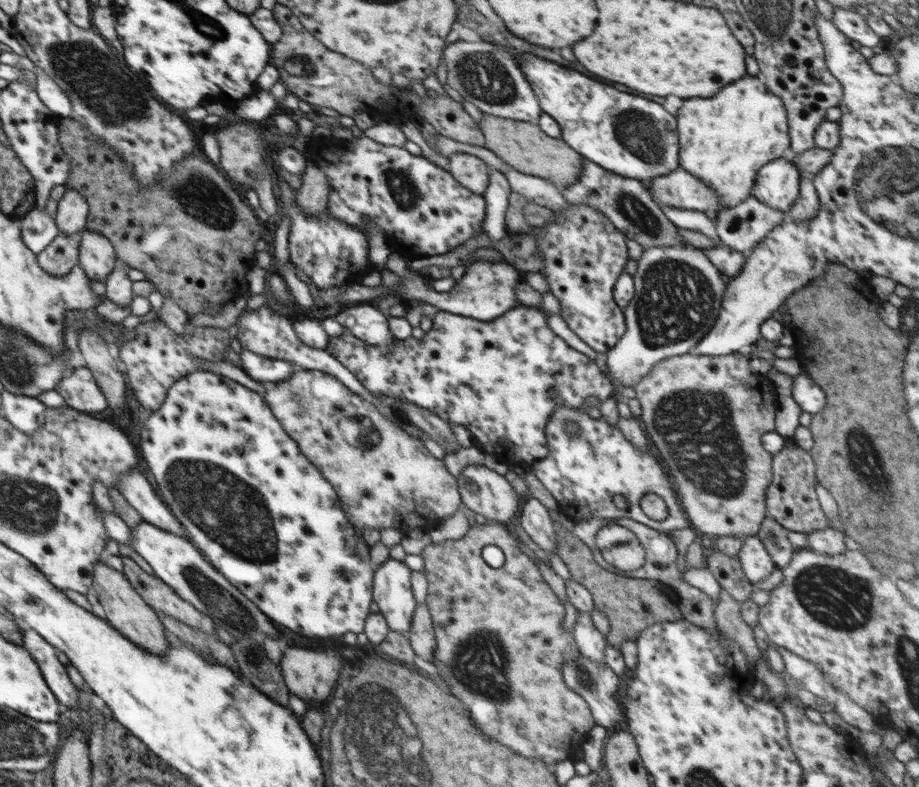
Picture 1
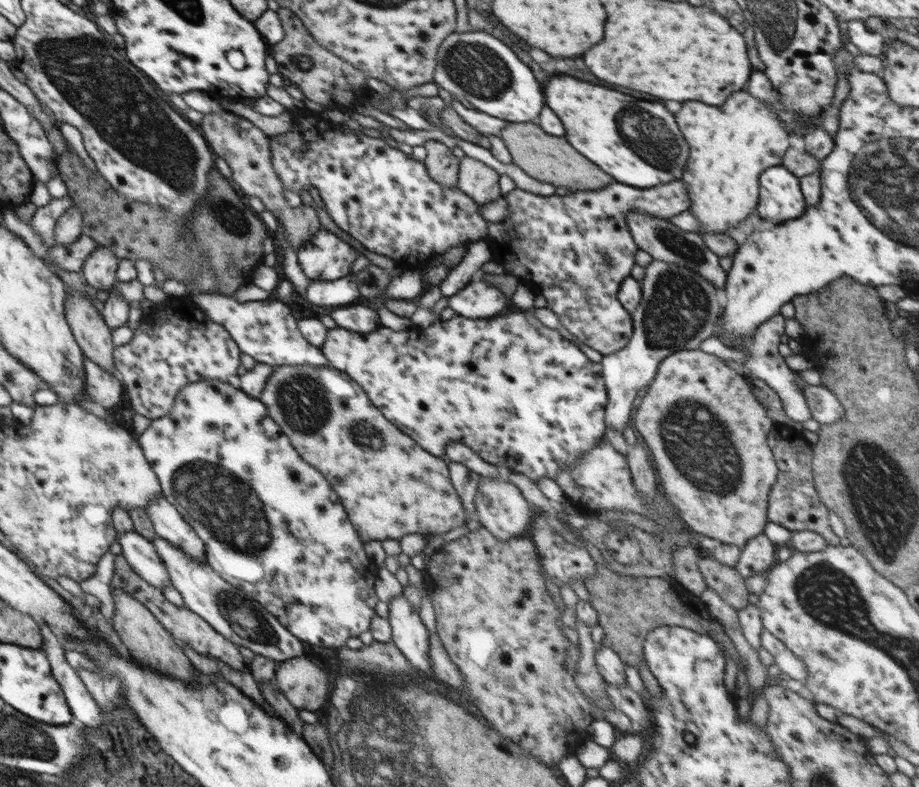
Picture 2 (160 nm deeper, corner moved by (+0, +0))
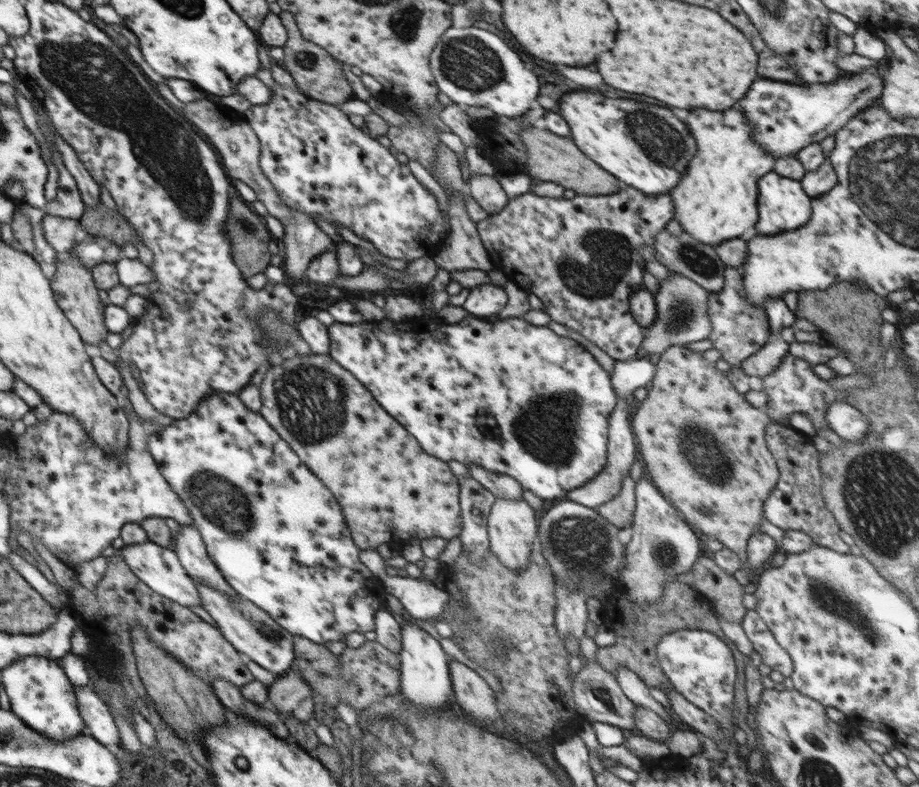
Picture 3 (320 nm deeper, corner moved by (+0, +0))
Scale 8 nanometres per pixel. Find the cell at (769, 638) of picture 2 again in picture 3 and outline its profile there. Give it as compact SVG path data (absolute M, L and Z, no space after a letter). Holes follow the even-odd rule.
M748 610L740 623L762 662L770 666L771 670L778 670L784 677L790 677L794 672L793 660L778 644L760 615L755 610Z

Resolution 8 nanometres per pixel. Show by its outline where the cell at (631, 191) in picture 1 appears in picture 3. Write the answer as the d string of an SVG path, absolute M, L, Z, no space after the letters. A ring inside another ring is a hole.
M666 227L663 228L656 235L656 240L653 242L653 258L710 292L718 292L724 288L727 265L722 262L715 247L692 238L687 232L672 236Z

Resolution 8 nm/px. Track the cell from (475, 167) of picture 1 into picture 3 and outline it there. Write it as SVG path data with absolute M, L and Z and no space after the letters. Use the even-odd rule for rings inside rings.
M471 174L468 190L470 196L489 214L498 214L507 204L508 196L496 175Z

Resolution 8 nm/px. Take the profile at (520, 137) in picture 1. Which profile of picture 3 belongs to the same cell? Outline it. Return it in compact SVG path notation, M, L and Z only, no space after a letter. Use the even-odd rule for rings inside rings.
M541 125L530 126L521 132L522 142L527 148L527 168L525 174L532 179L550 181L566 189L572 189L577 195L606 195L622 190L626 184L618 182L606 170L594 164L588 156L584 156L570 136L552 134Z

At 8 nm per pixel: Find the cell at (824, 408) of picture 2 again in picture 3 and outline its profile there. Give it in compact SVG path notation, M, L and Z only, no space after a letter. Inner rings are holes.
M832 403L824 418L829 429L848 442L862 441L870 429L870 420L849 403Z

